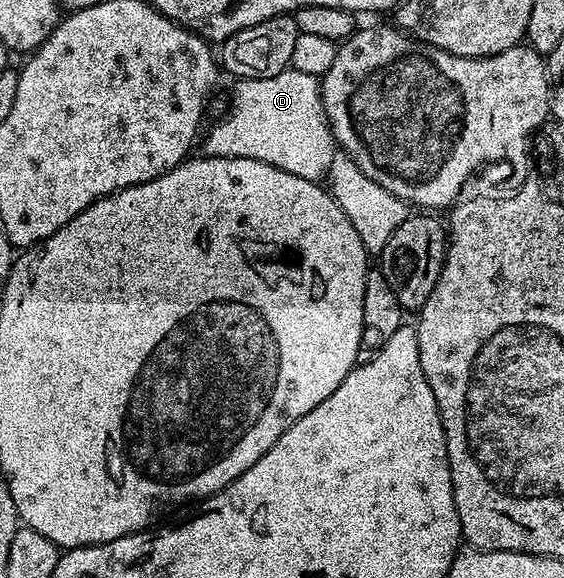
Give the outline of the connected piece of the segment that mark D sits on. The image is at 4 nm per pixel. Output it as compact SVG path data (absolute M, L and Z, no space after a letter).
M290 66L275 74L275 78L237 80L234 85L229 113L205 136L204 155L215 158L255 158L255 162L267 162L279 170L287 170L287 174L318 182L324 181L339 149L329 128L329 119L325 116L318 77L303 74Z

